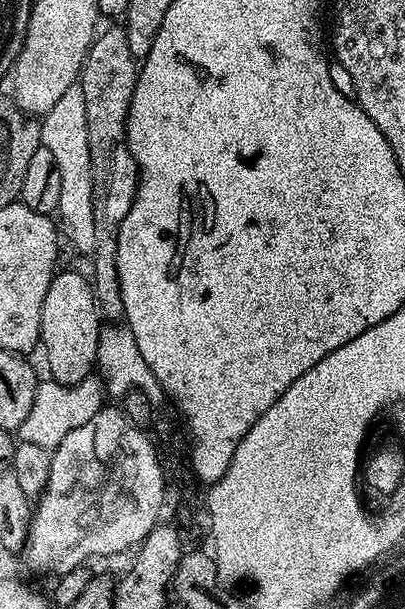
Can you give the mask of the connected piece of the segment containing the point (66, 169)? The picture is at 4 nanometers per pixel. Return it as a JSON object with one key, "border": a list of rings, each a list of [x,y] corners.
{"border":[[[78,83],[68,87],[54,107],[40,121],[41,143],[44,149],[55,156],[60,174],[60,203],[56,210],[58,225],[63,235],[78,251],[93,254],[96,229],[92,214],[92,163],[88,148],[87,111],[84,91]]]}

